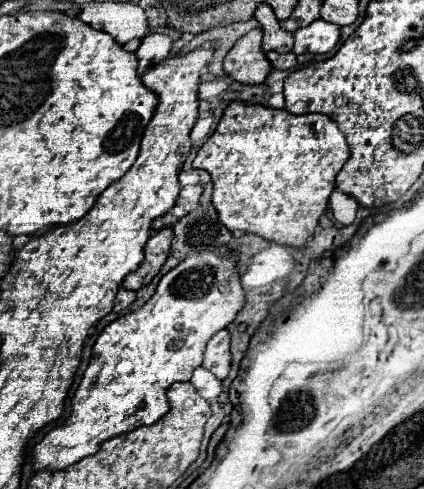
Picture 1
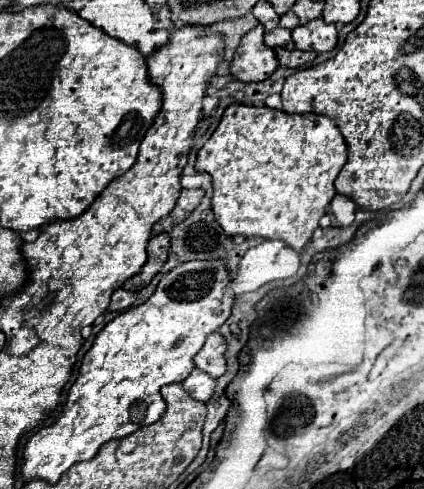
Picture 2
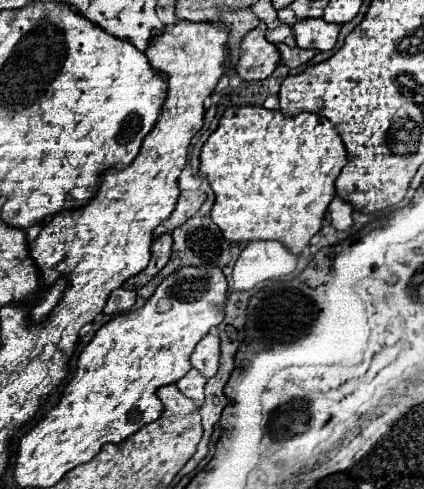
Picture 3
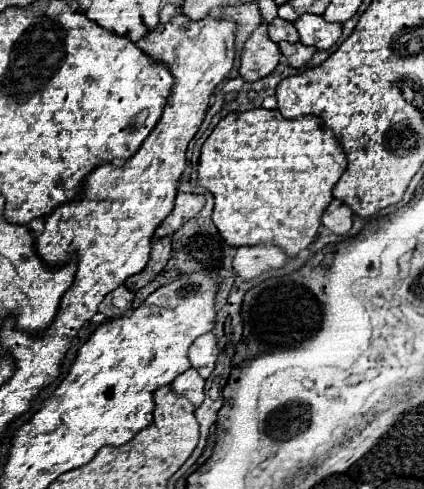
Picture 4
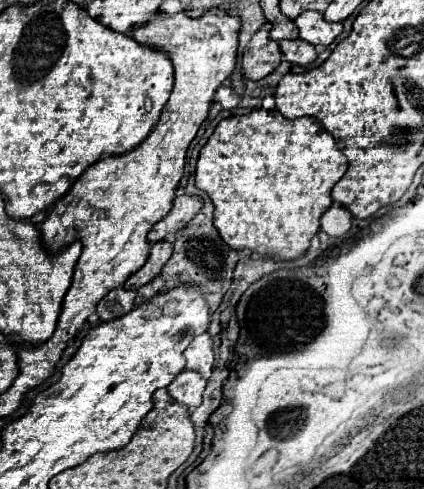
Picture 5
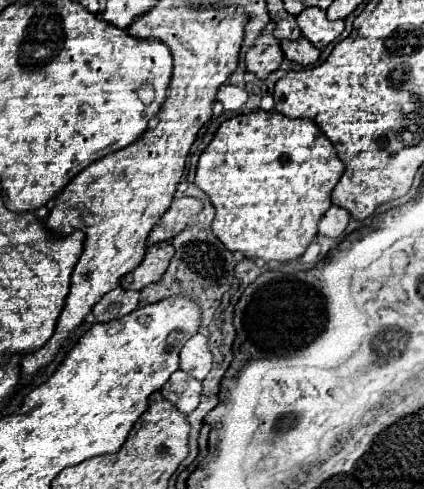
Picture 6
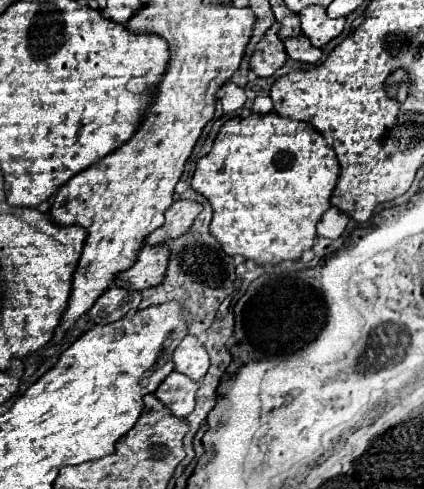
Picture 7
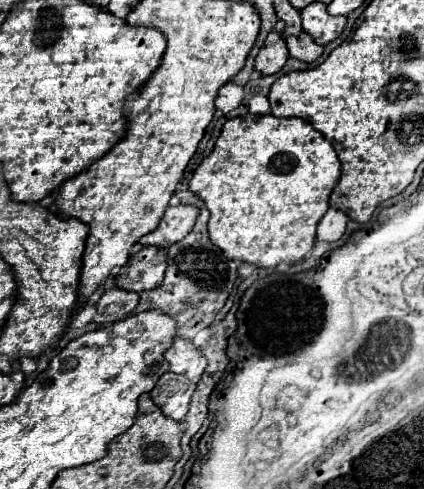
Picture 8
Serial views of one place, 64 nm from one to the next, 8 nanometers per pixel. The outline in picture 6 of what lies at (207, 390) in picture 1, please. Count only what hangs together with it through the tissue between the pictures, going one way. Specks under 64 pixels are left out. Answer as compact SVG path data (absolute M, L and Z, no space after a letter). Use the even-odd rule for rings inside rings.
M176 370L168 384L162 388L164 398L168 398L180 412L190 414L198 404L200 404L200 394L202 394L202 382L190 376L188 372Z

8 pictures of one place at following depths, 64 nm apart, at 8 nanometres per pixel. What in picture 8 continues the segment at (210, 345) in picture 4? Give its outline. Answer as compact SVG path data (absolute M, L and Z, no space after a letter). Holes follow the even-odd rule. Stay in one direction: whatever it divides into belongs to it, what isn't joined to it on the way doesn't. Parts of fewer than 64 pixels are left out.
M176 338L172 348L166 352L166 360L170 362L170 372L184 374L192 382L198 382L206 370L206 358L202 352L192 344L192 340Z

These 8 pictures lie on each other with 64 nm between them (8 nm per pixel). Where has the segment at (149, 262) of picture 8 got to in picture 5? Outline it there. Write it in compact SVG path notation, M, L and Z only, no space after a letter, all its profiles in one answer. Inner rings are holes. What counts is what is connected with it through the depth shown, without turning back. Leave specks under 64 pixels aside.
M166 240L156 242L150 250L150 258L146 260L146 264L124 282L124 288L136 290L136 288L148 284L150 280L154 280L160 274L160 270L164 268L164 264L168 262L170 256L172 256L172 244L166 242Z

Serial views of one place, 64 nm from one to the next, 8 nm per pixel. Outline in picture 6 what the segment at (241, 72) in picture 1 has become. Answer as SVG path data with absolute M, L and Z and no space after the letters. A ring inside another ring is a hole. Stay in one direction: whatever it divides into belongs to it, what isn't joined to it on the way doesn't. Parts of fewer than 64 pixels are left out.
M270 22L244 56L246 70L254 72L258 78L266 78L270 72L278 70L278 66L284 60L280 42L272 36L272 30L274 30L274 24Z

